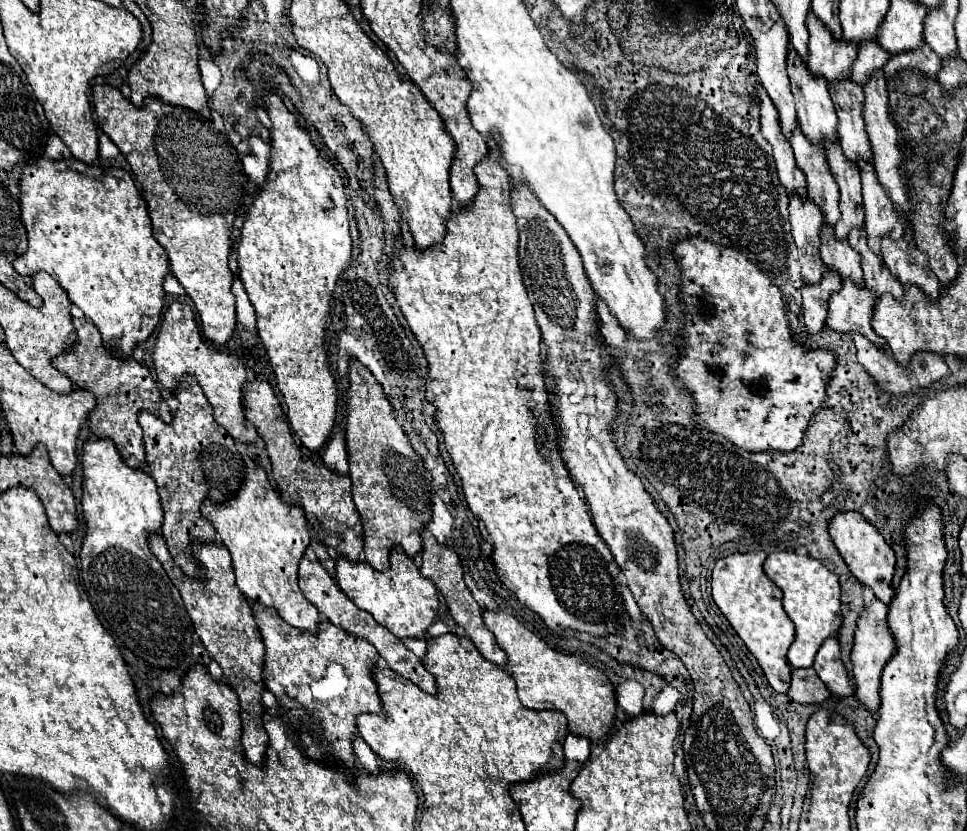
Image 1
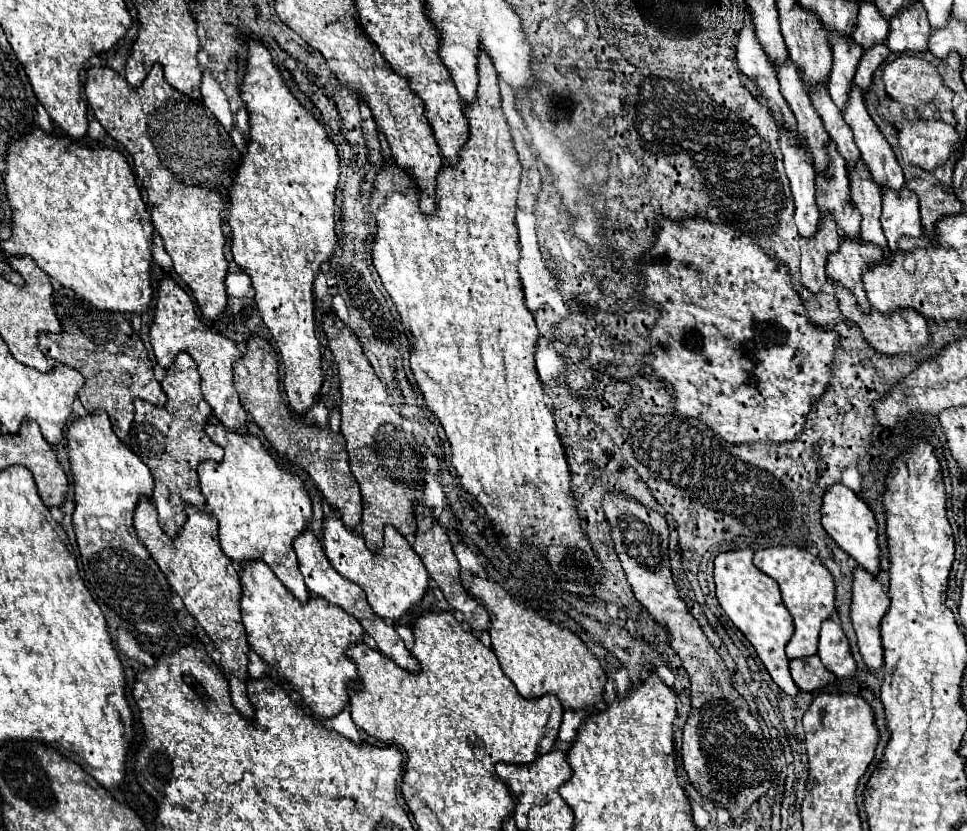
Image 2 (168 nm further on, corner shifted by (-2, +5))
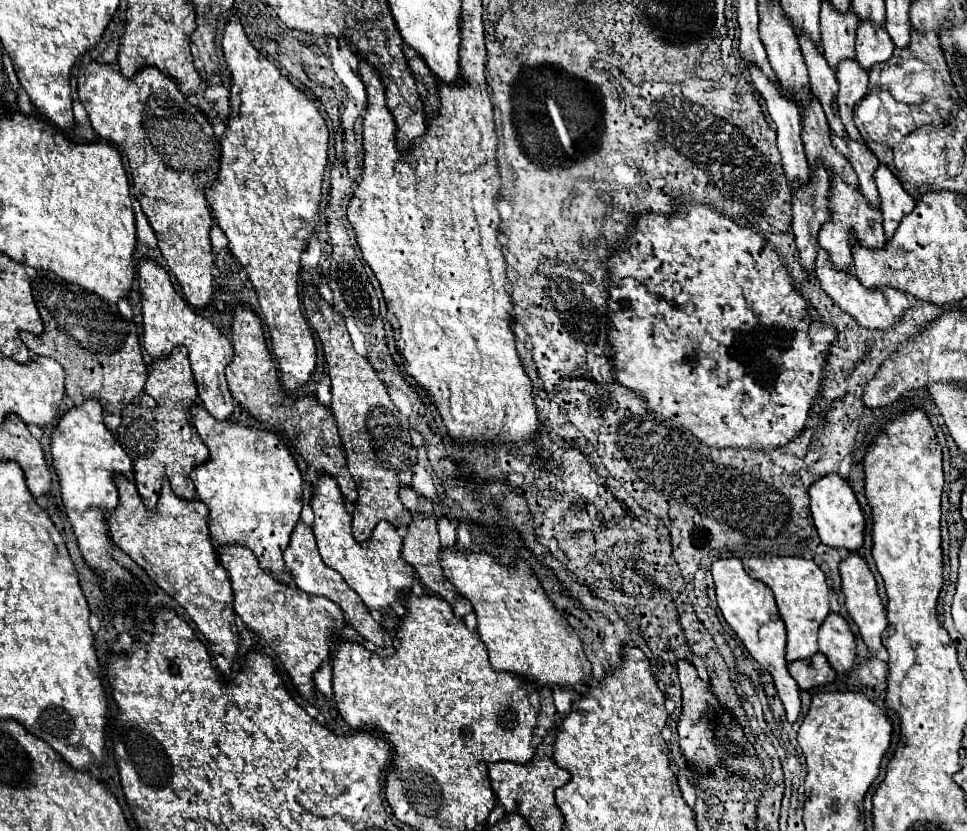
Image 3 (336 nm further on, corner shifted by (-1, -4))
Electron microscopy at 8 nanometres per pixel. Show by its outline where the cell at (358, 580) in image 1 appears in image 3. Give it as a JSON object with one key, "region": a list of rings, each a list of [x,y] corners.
{"region":[[[329,474],[319,476],[309,504],[315,512],[313,534],[317,538],[323,562],[343,576],[343,580],[361,596],[369,610],[387,610],[393,602],[399,600],[401,592],[407,594],[411,590],[413,566],[401,558],[403,540],[393,524],[381,520],[365,544],[355,542],[351,534],[351,514],[345,508],[345,500],[337,486],[337,480],[333,480]]]}

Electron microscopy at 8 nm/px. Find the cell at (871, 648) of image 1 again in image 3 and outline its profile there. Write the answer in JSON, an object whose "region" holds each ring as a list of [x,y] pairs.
{"region":[[[849,552],[847,558],[841,560],[841,564],[839,564],[839,572],[841,572],[841,592],[845,594],[847,612],[853,618],[853,622],[859,626],[859,632],[861,632],[865,644],[871,648],[871,652],[879,652],[883,646],[881,634],[887,628],[887,618],[885,618],[885,608],[883,608],[879,592],[877,592],[875,576],[859,552]]]}

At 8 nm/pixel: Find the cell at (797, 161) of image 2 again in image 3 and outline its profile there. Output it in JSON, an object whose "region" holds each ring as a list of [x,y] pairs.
{"region":[[[745,60],[745,62],[749,66],[753,84],[759,90],[759,94],[763,96],[765,106],[767,106],[767,110],[769,110],[775,126],[777,126],[777,148],[779,148],[779,152],[783,156],[783,170],[785,170],[785,176],[787,176],[789,184],[793,180],[809,182],[809,164],[807,164],[805,150],[803,150],[803,140],[801,140],[801,114],[799,114],[797,104],[789,104],[789,100],[785,100],[785,92],[781,92],[781,84],[777,84],[775,80],[769,80],[759,68],[755,68],[755,64],[749,64],[749,60]]]}

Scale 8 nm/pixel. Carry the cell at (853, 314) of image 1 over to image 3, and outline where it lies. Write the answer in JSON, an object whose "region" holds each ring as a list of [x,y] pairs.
{"region":[[[831,176],[829,206],[831,206],[831,218],[821,226],[819,246],[829,252],[831,262],[837,268],[849,270],[851,264],[853,264],[851,236],[857,236],[859,244],[863,244],[867,248],[883,248],[885,246],[885,232],[883,232],[881,210],[879,208],[869,208],[869,204],[865,204],[865,196],[861,196],[861,190],[853,188],[849,184],[843,184],[841,176]]]}

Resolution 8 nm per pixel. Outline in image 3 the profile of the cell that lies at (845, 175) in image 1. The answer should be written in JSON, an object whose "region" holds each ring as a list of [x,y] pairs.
{"region":[[[799,36],[799,44],[809,70],[811,90],[823,106],[829,126],[837,136],[845,138],[847,132],[841,124],[841,118],[837,116],[837,76],[833,68],[829,68],[825,56],[821,56],[821,48],[813,48],[813,40],[809,40],[809,36]]]}

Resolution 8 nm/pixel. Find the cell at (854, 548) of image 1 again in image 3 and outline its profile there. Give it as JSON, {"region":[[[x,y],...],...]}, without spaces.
{"region":[[[835,472],[821,476],[817,482],[809,486],[809,500],[811,500],[813,524],[823,544],[833,546],[833,548],[845,548],[845,550],[859,550],[863,546],[865,518],[845,478],[841,478]]]}

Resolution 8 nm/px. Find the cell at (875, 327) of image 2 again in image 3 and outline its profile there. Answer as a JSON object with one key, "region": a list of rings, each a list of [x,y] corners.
{"region":[[[817,246],[817,260],[815,260],[815,276],[821,282],[821,288],[841,306],[843,312],[851,314],[861,326],[865,328],[879,328],[887,330],[909,310],[909,296],[905,292],[897,292],[897,288],[865,288],[857,276],[849,276],[849,272],[837,272],[833,264],[829,264],[829,256],[821,252]]]}

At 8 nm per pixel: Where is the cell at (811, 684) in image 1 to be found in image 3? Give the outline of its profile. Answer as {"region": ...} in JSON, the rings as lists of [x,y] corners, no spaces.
{"region":[[[817,652],[809,660],[795,660],[789,664],[789,674],[795,678],[801,690],[809,690],[813,686],[823,686],[835,680],[835,670],[829,664],[827,656]]]}

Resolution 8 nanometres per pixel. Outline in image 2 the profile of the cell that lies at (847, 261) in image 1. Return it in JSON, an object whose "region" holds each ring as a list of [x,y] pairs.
{"region":[[[834,143],[828,145],[828,151],[830,151],[830,167],[826,173],[818,175],[816,177],[816,203],[818,203],[818,209],[820,209],[820,215],[826,217],[830,215],[836,225],[838,225],[838,231],[842,233],[844,239],[858,239],[858,233],[860,233],[860,213],[858,209],[852,207],[850,203],[850,181],[848,181],[848,173],[846,173],[846,161],[842,159],[842,155],[838,155]]]}

